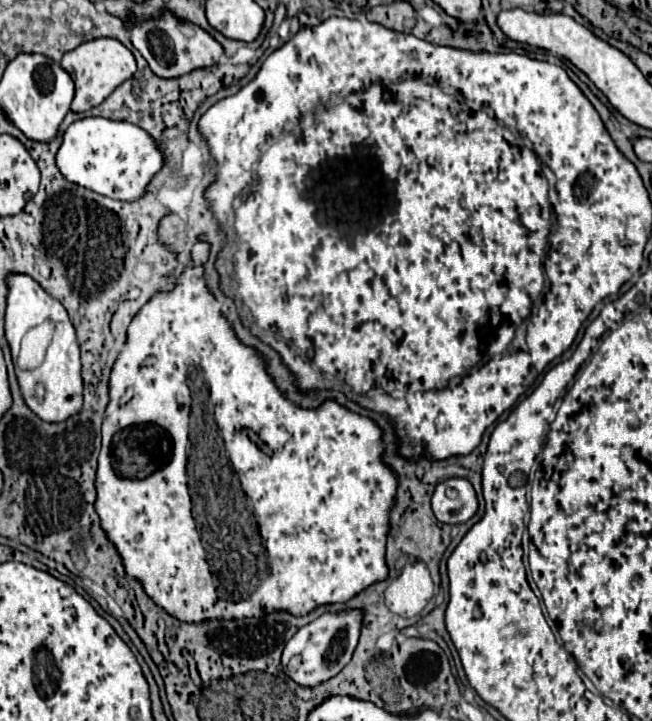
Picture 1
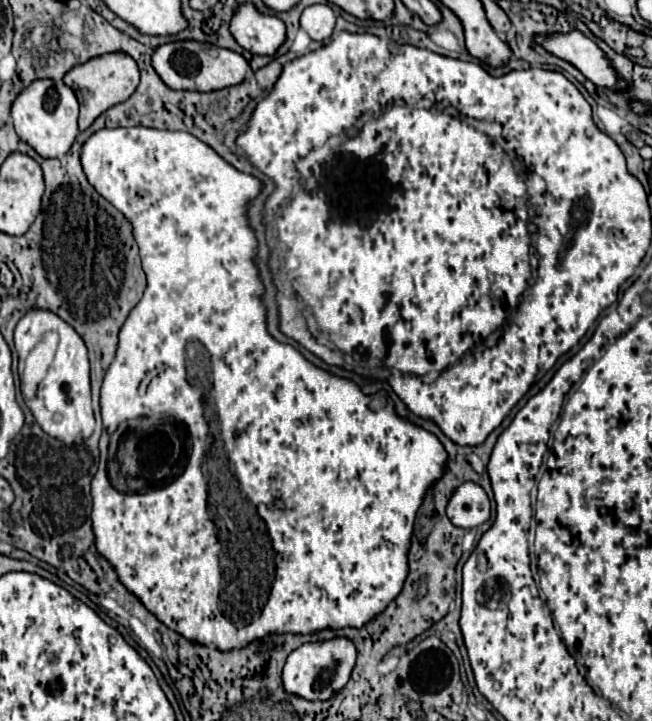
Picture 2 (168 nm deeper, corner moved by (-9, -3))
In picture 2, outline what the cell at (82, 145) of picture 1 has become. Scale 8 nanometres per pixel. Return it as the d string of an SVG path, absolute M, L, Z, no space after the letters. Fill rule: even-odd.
M144 126L102 128L94 132L82 144L80 162L88 182L96 188L96 192L132 222L134 236L140 246L142 268L148 276L144 298L136 304L136 308L130 312L128 320L120 330L116 360L106 372L100 394L104 431L100 438L100 466L92 480L92 526L96 534L98 552L114 566L120 582L132 594L136 594L160 622L198 644L214 642L220 650L234 650L252 642L254 638L262 638L272 632L310 634L322 628L364 626L374 614L382 612L404 586L408 574L406 554L410 546L416 510L422 504L426 488L444 472L444 446L434 434L396 416L392 408L370 410L372 398L364 396L354 382L336 378L324 370L314 368L296 348L276 342L266 332L264 304L260 300L262 284L258 280L258 270L252 262L256 252L256 238L254 232L248 228L246 220L246 202L260 192L260 180L242 174L230 164L226 164L210 146L206 146L188 132L170 132ZM200 410L216 410L216 428L208 428L208 422L204 420ZM140 414L176 414L176 418L180 418L180 422L186 422L188 426L192 452L188 458L188 466L170 468L170 482L178 478L176 484L156 486L148 492L120 494L118 490L112 490L112 484L108 482L108 474L104 470L104 454L108 452L108 438L112 436L112 430L116 430L116 426L124 420L140 418Z

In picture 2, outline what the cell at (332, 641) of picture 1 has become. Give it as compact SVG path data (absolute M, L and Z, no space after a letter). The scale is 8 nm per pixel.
M336 636L332 640L318 640L318 642L308 642L296 648L284 666L282 682L286 692L296 694L306 700L328 700L332 698L338 690L344 688L348 682L352 670L356 666L356 646L350 638L346 636Z

